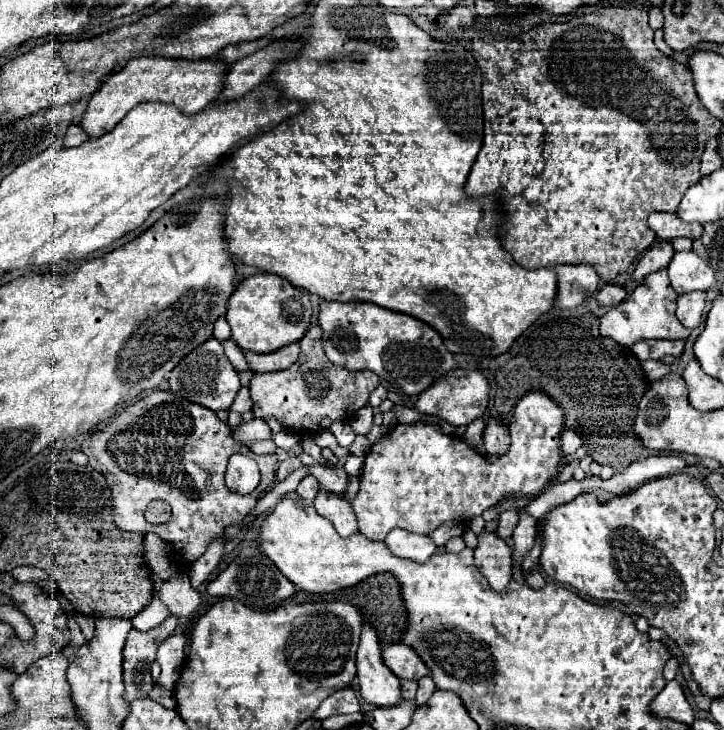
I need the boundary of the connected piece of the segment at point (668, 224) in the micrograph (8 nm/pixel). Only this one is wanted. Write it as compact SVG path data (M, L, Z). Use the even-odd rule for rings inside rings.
M651 213L647 225L659 239L665 241L673 241L677 237L697 239L703 233L703 227L699 223L681 223L675 213Z

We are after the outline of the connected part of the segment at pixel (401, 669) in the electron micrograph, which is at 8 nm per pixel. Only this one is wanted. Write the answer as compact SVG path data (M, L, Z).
M403 643L385 647L383 649L383 661L401 679L419 681L421 677L425 677L429 673L429 667L421 661L417 651L409 645L403 645Z

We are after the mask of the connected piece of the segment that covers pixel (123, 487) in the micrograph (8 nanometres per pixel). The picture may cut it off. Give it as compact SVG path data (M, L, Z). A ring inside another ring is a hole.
M153 391L129 405L103 431L91 433L83 441L81 451L89 457L89 467L103 473L113 491L117 527L137 533L153 531L163 541L175 545L177 559L187 561L199 559L211 539L219 537L225 527L241 523L257 503L257 495L271 485L277 471L275 453L255 455L243 449L233 441L231 429L213 411L189 403L173 391ZM233 453L247 453L259 465L261 483L249 495L229 491L223 481L227 461ZM155 499L171 505L171 521L161 525L145 521L145 509Z

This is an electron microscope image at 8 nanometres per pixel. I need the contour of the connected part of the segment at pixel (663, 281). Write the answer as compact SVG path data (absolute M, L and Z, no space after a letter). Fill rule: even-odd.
M659 269L659 271L651 273L649 277L645 277L645 281L631 293L631 297L627 301L609 309L601 317L599 331L603 337L611 337L619 345L625 345L625 347L631 347L639 339L677 341L677 339L687 339L691 335L691 331L685 329L675 317L675 291L669 285L667 269Z

